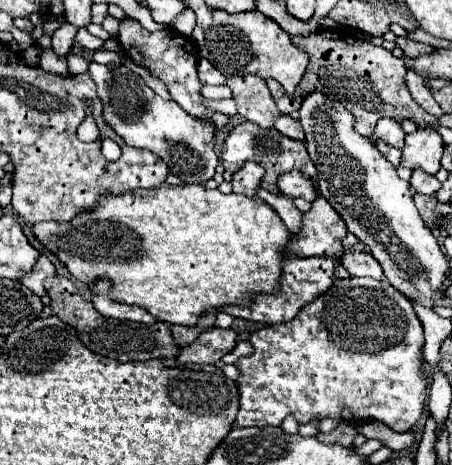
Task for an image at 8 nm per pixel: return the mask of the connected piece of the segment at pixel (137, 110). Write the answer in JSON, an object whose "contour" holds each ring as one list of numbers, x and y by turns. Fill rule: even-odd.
{"contour":[[91,62,89,76,93,78,97,96,103,104,103,120,125,140,125,144,151,150,169,166,171,174,183,178,187,184,203,184,213,178,217,156,213,152,215,136,209,124,201,124,201,120,189,116,179,104,173,104,173,100,159,98,145,80,127,66,111,70,109,66]]}

